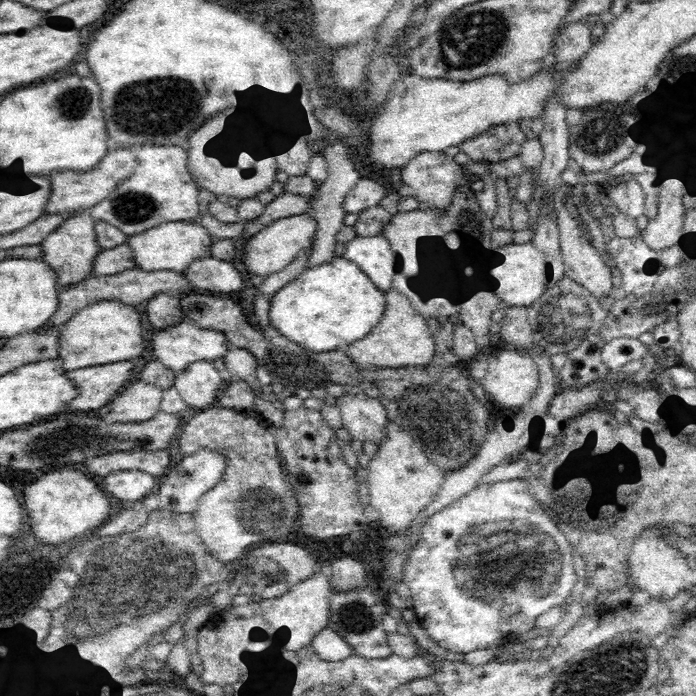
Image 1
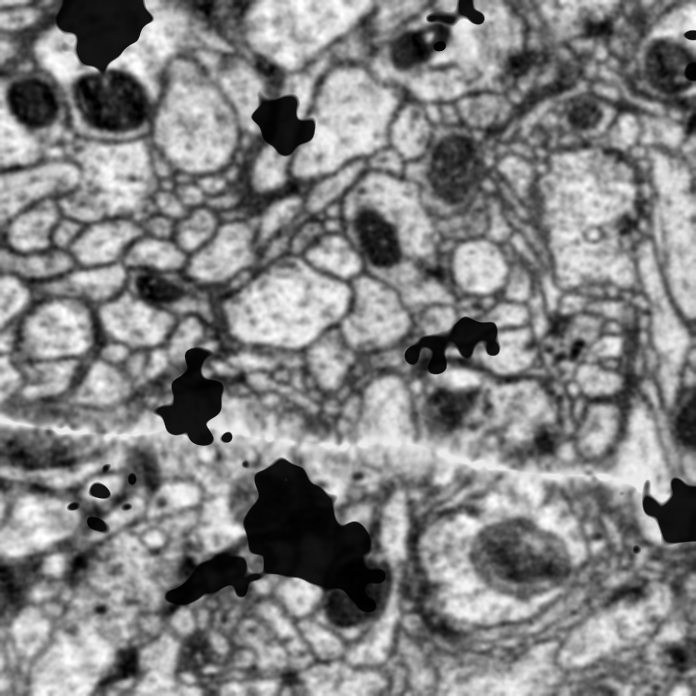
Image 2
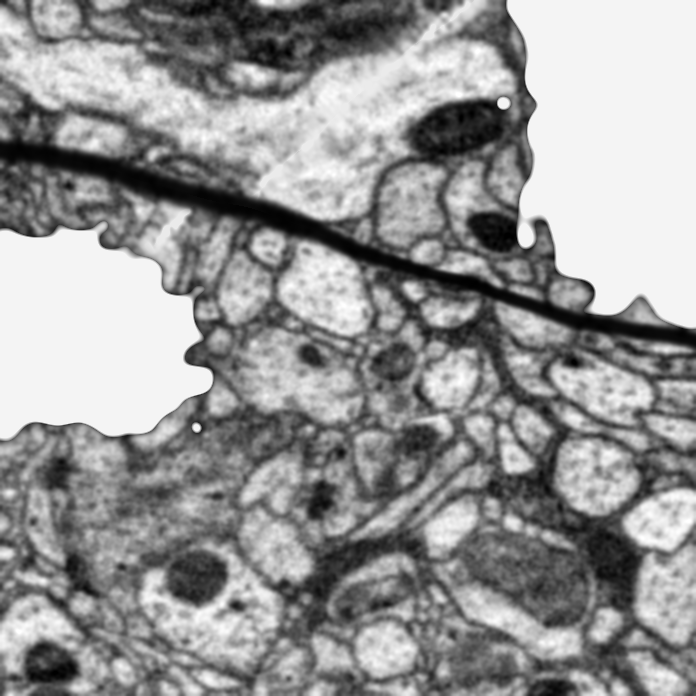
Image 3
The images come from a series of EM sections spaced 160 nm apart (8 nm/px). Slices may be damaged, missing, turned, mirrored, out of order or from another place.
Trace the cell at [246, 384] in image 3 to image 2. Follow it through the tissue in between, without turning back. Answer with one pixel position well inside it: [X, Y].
[378, 321]

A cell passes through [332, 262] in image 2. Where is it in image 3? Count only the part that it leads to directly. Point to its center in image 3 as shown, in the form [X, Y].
[267, 243]

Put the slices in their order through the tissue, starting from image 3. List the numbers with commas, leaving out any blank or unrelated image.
3, 1, 2

